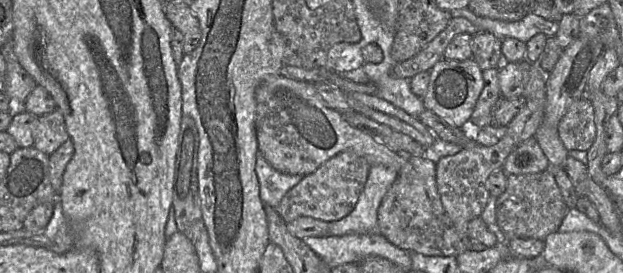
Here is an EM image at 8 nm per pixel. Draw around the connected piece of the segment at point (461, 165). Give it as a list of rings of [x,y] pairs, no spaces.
[[[504,135],[495,145],[475,144],[434,162],[438,193],[445,211],[460,234],[468,236],[469,222],[481,215],[491,196],[486,186],[488,177],[503,169],[506,158],[518,145],[511,136]]]

